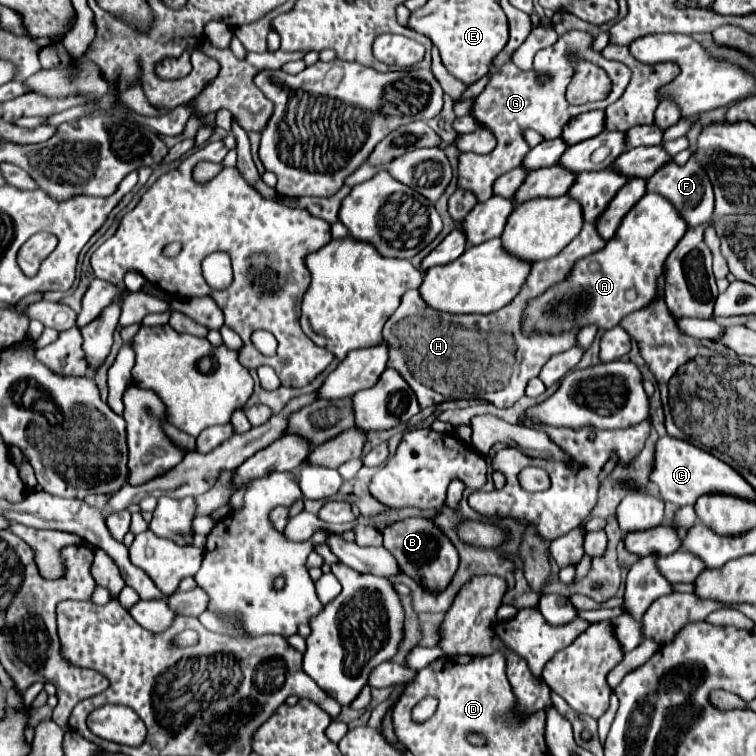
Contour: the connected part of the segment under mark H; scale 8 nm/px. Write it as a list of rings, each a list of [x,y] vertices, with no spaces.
[[[584,222],[582,234],[558,254],[558,258],[548,258],[546,262],[534,262],[532,272],[526,278],[526,286],[516,294],[516,298],[492,314],[468,314],[468,316],[450,316],[438,312],[424,304],[418,290],[408,290],[402,296],[400,306],[388,318],[382,336],[388,344],[388,366],[398,370],[402,378],[414,390],[420,408],[428,408],[440,404],[444,400],[460,400],[460,398],[482,398],[498,408],[512,406],[520,396],[524,396],[524,388],[530,378],[538,376],[544,362],[558,352],[564,352],[574,346],[576,332],[566,332],[558,336],[542,334],[542,336],[522,336],[520,332],[520,316],[526,302],[568,276],[570,266],[600,248],[604,248],[604,240],[598,236],[594,224]]]

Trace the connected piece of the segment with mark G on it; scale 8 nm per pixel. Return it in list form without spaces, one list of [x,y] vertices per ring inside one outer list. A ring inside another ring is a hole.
[[[566,32],[564,36],[558,38],[556,44],[540,50],[534,58],[534,66],[528,72],[522,72],[520,68],[516,68],[512,62],[504,64],[502,68],[494,70],[488,86],[484,88],[484,92],[476,98],[474,106],[472,106],[472,116],[488,126],[496,140],[498,146],[486,154],[474,154],[474,152],[462,152],[458,158],[458,188],[464,190],[472,190],[478,198],[478,202],[486,202],[492,196],[492,184],[498,176],[510,172],[512,168],[518,168],[520,162],[524,160],[526,152],[530,150],[528,144],[522,138],[522,130],[524,128],[532,128],[536,132],[540,132],[546,140],[554,140],[562,134],[564,124],[568,124],[570,118],[588,112],[588,110],[604,110],[606,106],[610,106],[612,102],[616,102],[622,92],[626,90],[628,82],[630,82],[630,70],[622,64],[622,62],[612,62],[602,58],[600,52],[590,50],[592,44],[592,36],[586,32]],[[566,50],[582,50],[582,54],[586,54],[586,58],[590,58],[590,62],[598,62],[598,66],[602,66],[606,70],[606,74],[612,80],[612,92],[606,100],[602,102],[592,102],[592,104],[584,104],[584,106],[570,106],[566,102],[566,86],[570,84],[570,78],[574,76],[574,66],[570,66],[570,62],[566,62]],[[540,76],[550,76],[550,82],[540,82]]]

